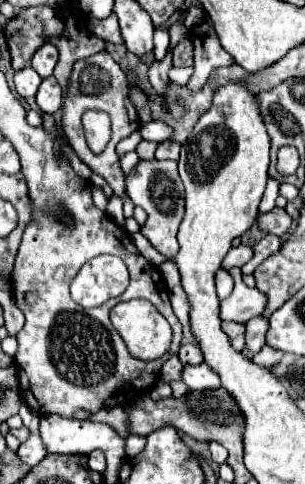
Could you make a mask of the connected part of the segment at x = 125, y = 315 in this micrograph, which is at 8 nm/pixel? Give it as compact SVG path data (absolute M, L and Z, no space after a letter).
M132 299L126 303L118 303L112 313L110 313L114 329L120 333L128 351L137 359L149 361L162 357L168 351L170 339L172 339L172 329L168 321L156 311L156 307L150 301L144 299Z

